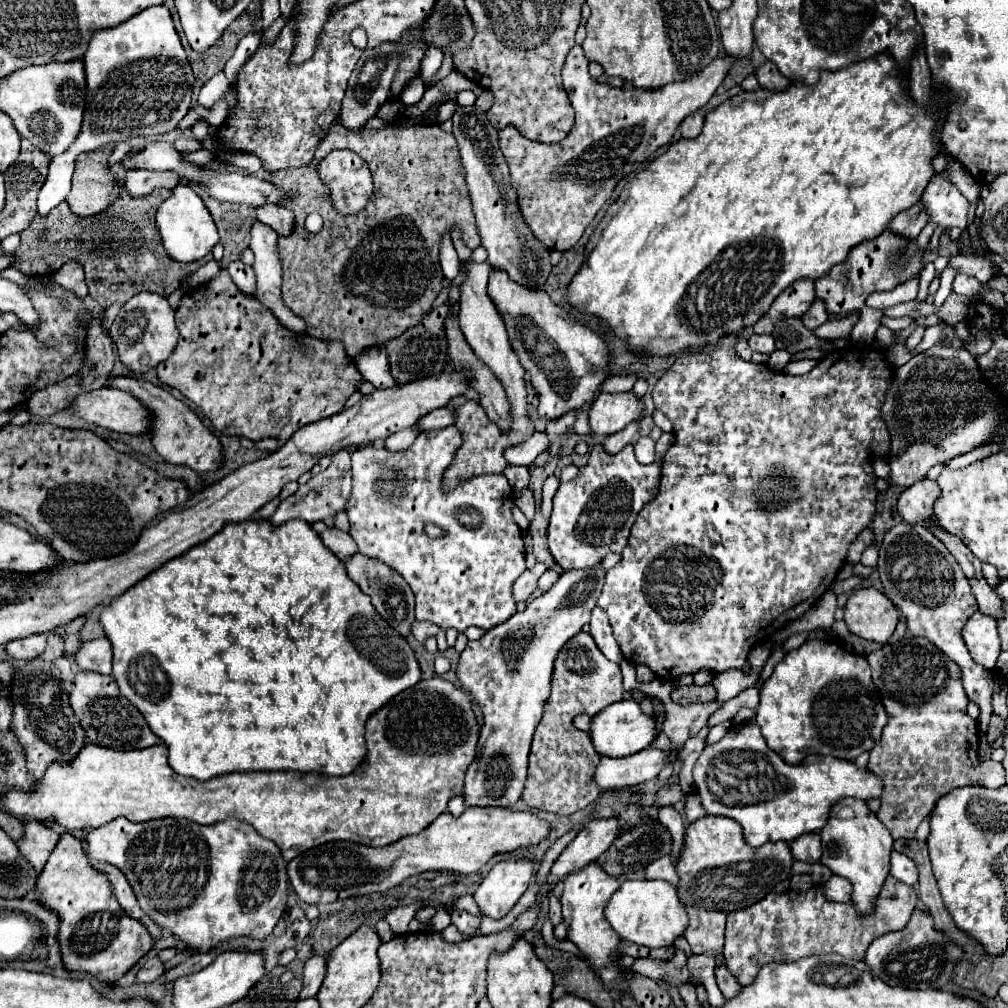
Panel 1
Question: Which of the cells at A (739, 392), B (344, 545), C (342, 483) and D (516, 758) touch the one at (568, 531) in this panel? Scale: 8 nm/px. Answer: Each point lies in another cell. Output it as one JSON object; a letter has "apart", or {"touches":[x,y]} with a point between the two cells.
{"A":{"touches":[654,494]},"B":"apart","C":"apart","D":{"touches":[581,569]}}

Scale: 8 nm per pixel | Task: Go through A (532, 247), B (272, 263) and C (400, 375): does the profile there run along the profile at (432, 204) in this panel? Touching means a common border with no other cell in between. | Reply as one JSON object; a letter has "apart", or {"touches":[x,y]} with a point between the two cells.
{"A":{"touches":[466,187]},"B":{"touches":[279,260]},"C":{"touches":[410,327]}}

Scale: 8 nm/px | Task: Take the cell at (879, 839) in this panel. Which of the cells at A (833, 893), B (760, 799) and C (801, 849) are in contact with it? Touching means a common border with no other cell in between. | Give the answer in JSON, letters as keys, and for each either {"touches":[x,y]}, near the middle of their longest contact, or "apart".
{"A":{"touches":[849,882]},"B":{"touches":[835,803]},"C":{"touches":[821,846]}}

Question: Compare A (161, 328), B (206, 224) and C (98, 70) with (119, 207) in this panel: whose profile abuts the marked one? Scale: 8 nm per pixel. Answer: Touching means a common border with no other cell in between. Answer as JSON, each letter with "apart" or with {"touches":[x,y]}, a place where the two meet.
{"A":{"touches":[146,291]},"B":{"touches":[162,240]},"C":{"touches":[54,207]}}

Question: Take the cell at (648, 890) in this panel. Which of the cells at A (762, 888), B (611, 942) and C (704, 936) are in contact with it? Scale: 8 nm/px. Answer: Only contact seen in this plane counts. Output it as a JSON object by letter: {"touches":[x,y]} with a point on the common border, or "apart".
{"A":{"touches":[677,897]},"B":{"touches":[606,918]},"C":{"touches":[687,920]}}

